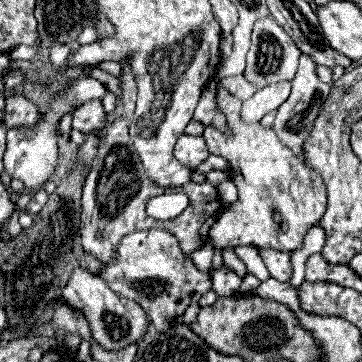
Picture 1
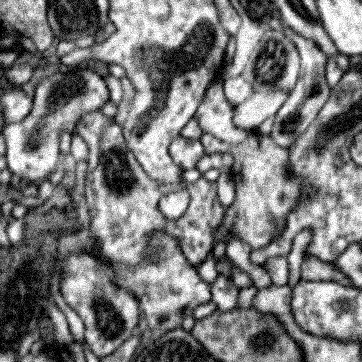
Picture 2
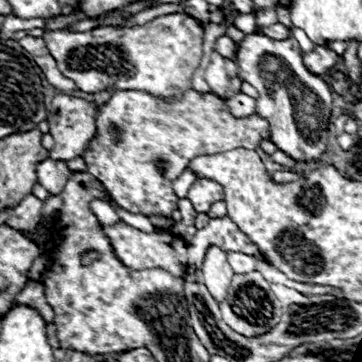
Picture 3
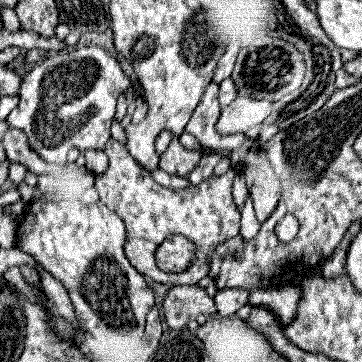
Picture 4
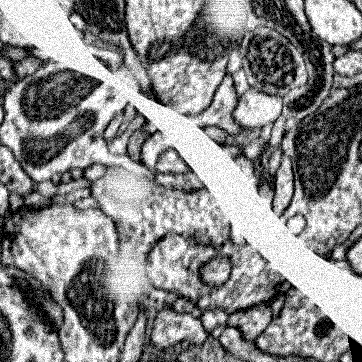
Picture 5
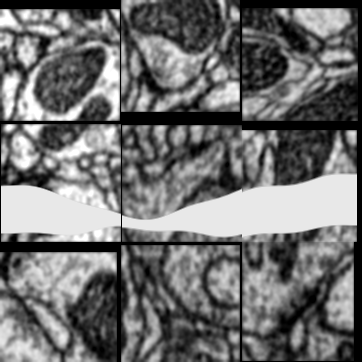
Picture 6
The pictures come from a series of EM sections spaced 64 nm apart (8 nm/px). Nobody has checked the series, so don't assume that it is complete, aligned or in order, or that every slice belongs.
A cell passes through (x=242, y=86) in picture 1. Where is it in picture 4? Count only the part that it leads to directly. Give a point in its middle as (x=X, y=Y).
(x=228, y=93)

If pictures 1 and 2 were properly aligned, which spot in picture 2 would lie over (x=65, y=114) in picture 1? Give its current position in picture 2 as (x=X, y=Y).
(x=62, y=115)

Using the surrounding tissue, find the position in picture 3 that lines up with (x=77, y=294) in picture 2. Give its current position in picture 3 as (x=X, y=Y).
(x=115, y=41)

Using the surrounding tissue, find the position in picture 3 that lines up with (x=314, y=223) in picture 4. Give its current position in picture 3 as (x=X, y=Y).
(x=78, y=281)

